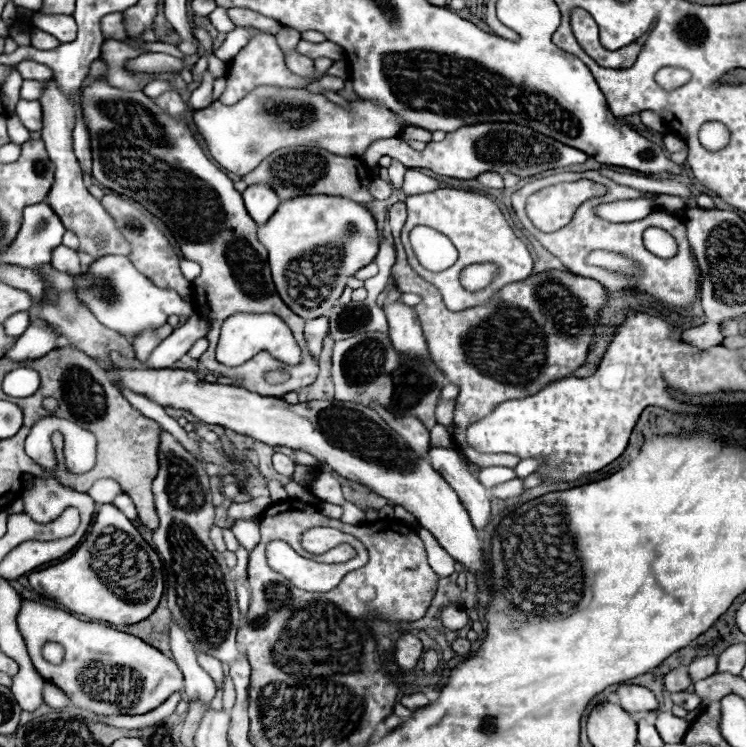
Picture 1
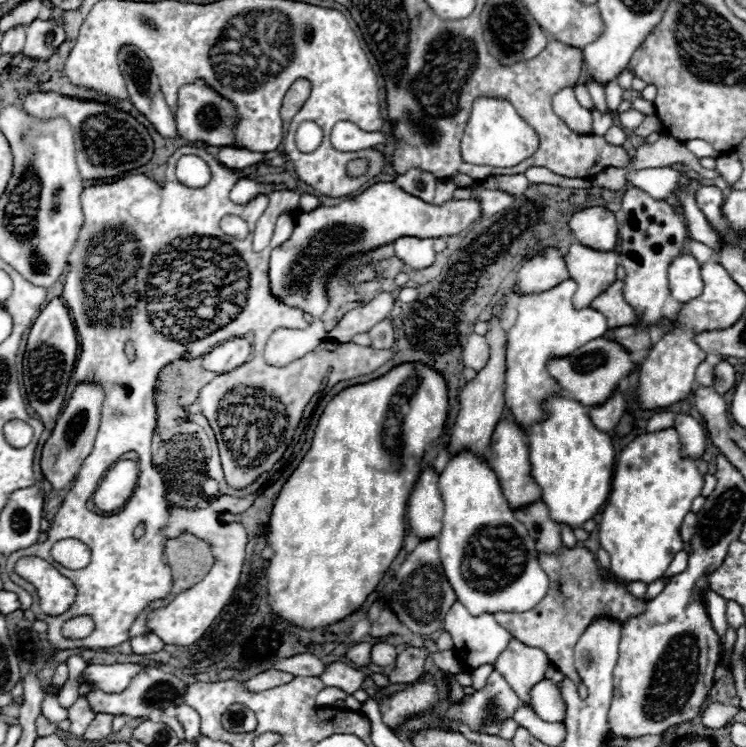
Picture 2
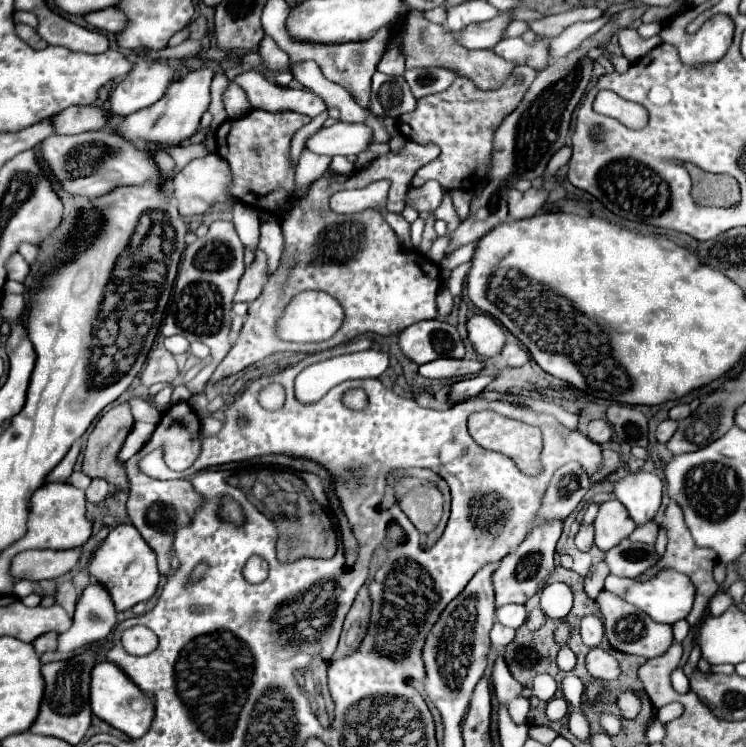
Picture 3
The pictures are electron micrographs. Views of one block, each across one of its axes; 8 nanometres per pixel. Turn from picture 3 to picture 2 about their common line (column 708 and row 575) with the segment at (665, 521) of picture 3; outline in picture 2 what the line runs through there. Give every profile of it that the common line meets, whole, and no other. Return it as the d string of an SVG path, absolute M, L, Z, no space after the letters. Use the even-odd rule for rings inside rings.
M576 546L572 550L562 548L558 554L540 554L538 562L550 576L550 588L546 598L528 612L498 612L494 618L500 622L500 626L510 630L514 638L522 640L522 644L544 650L546 656L558 666L558 670L562 670L562 674L576 682L580 696L586 698L588 690L574 668L574 646L578 638L597 616L607 616L624 624L628 618L644 612L644 602L632 598L624 583L606 579L600 572L600 566L596 564L592 552L582 546Z

